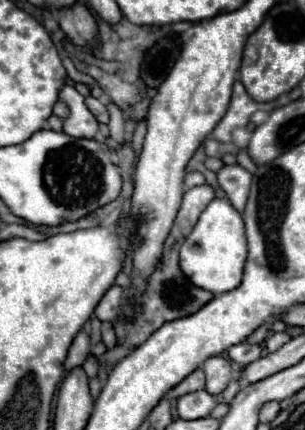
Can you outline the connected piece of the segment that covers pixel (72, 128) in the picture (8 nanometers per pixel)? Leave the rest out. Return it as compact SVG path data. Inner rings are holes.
M65 84L59 90L59 102L65 102L69 106L69 116L63 122L63 132L73 138L93 138L97 134L99 122L95 116L87 110L85 98L69 84Z

